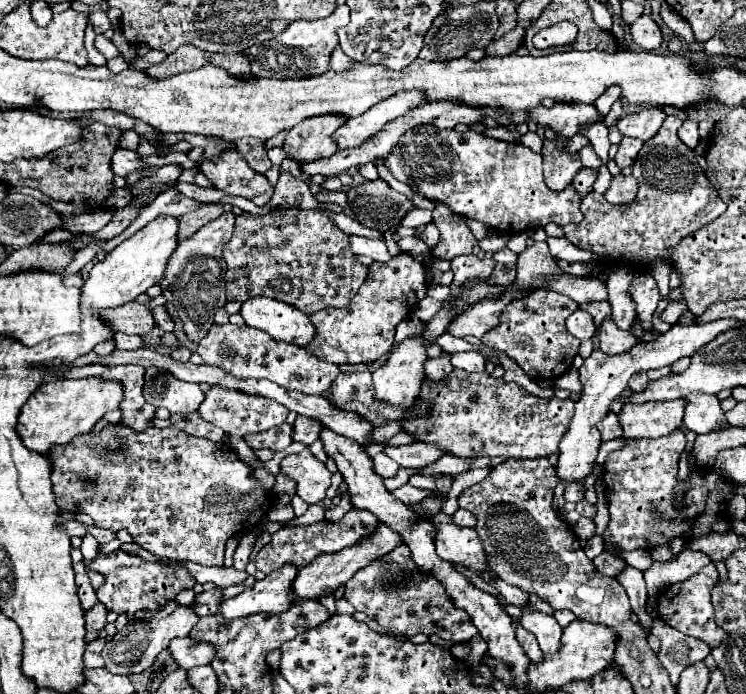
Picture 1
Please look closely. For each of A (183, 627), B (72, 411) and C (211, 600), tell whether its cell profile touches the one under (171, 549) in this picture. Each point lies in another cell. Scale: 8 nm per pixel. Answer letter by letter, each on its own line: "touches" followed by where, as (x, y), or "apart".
A: apart
B: touches (67, 443)
C: apart

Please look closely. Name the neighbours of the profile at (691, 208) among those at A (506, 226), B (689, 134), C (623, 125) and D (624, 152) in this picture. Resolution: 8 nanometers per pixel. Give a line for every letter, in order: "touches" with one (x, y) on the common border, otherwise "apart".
A: touches (581, 213)
B: touches (681, 140)
C: touches (658, 131)
D: touches (637, 154)

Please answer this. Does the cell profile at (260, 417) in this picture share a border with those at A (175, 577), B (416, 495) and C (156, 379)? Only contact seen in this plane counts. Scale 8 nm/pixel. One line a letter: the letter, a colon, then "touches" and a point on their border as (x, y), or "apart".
A: apart
B: apart
C: touches (201, 403)

